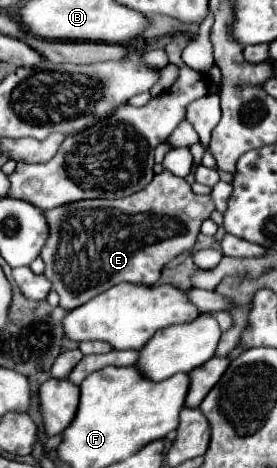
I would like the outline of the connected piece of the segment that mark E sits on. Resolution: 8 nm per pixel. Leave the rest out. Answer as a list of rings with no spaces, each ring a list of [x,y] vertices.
[[[164,170],[156,174],[154,180],[140,192],[120,198],[120,200],[78,200],[70,202],[52,210],[46,210],[46,222],[50,228],[48,240],[42,248],[42,260],[46,264],[44,276],[52,282],[52,288],[60,296],[60,306],[64,310],[74,310],[96,294],[102,294],[110,286],[120,282],[134,282],[134,284],[156,284],[160,272],[166,262],[172,262],[182,252],[188,252],[196,244],[196,236],[200,232],[200,224],[210,216],[214,210],[212,198],[196,196],[190,190],[190,184],[184,178],[176,178]]]

